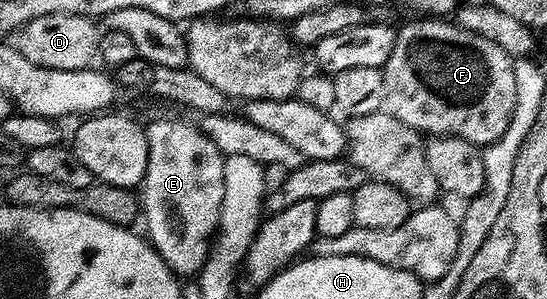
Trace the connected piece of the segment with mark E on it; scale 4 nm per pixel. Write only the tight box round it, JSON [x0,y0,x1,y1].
[142,119,226,276]

